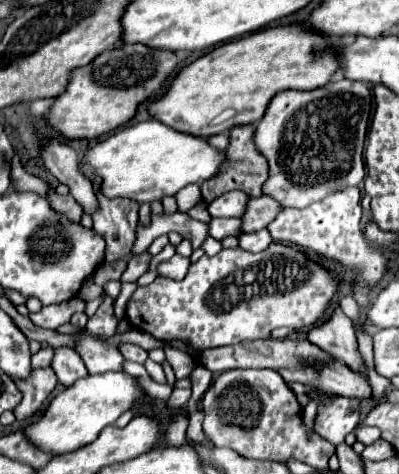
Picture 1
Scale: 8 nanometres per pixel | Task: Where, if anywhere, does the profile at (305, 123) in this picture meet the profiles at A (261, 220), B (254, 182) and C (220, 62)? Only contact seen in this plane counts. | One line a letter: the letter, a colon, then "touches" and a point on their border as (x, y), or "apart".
A: touches (274, 199)
B: touches (262, 155)
C: touches (289, 89)

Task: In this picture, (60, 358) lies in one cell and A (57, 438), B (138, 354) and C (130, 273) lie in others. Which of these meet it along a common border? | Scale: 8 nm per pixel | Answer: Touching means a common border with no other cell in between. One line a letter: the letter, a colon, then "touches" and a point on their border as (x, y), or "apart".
A: touches (76, 380)
B: apart
C: apart

